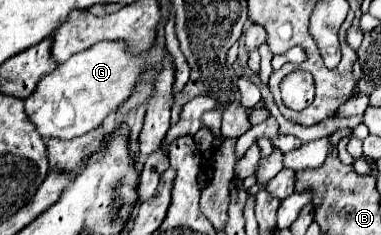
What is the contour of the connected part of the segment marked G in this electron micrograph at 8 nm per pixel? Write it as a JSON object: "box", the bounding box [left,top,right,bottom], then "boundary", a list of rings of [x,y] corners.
{"box":[23,43,141,141],"boundary":[[[95,43],[43,75],[35,91],[23,99],[25,113],[41,139],[55,137],[67,141],[79,137],[97,129],[109,113],[117,111],[117,107],[129,99],[139,73],[141,67],[137,65],[135,55],[127,53],[123,43]]]}

